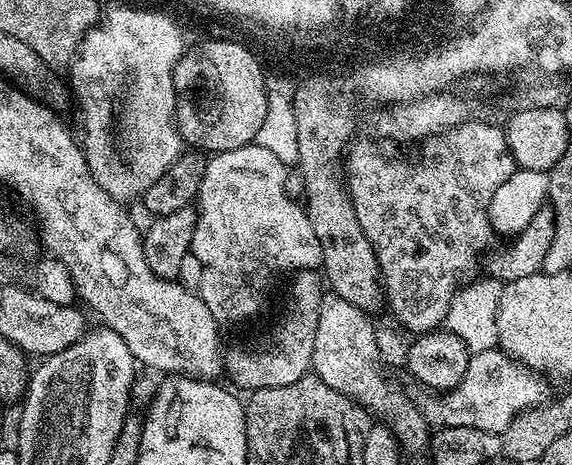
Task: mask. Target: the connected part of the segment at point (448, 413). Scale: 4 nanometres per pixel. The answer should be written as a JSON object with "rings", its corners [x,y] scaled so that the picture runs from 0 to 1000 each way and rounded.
{"rings":[[[865,746],[825,759],[816,778],[816,804],[809,804],[809,813],[787,843],[752,847],[748,841],[736,839],[731,841],[731,852],[726,852],[726,867],[743,905],[750,910],[752,923],[816,916],[855,929],[878,929],[904,892],[939,875],[941,869],[955,867],[962,845],[958,847],[960,834],[953,824],[956,817],[948,802],[934,800],[921,785],[895,774],[885,757],[876,755],[874,746]]]}

